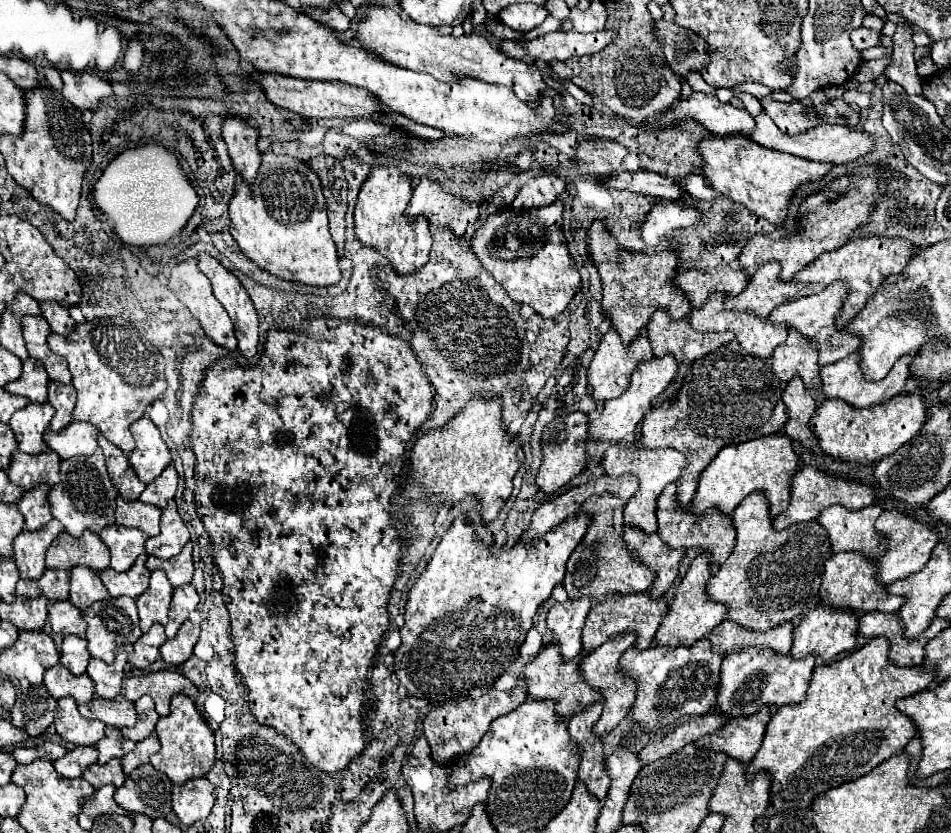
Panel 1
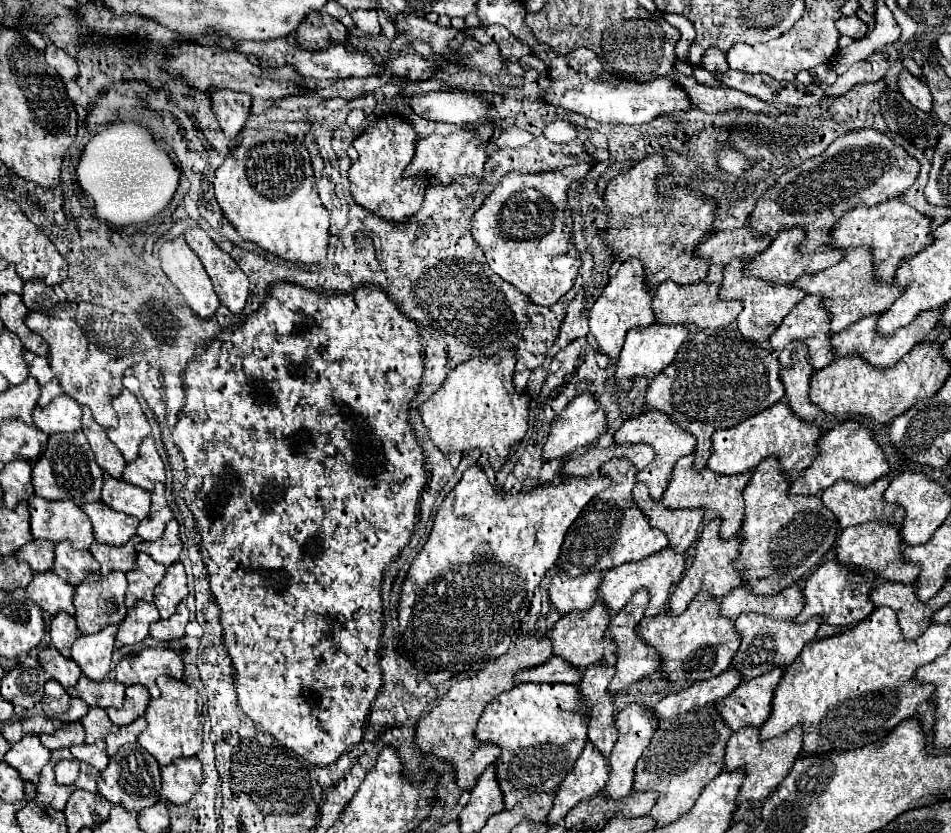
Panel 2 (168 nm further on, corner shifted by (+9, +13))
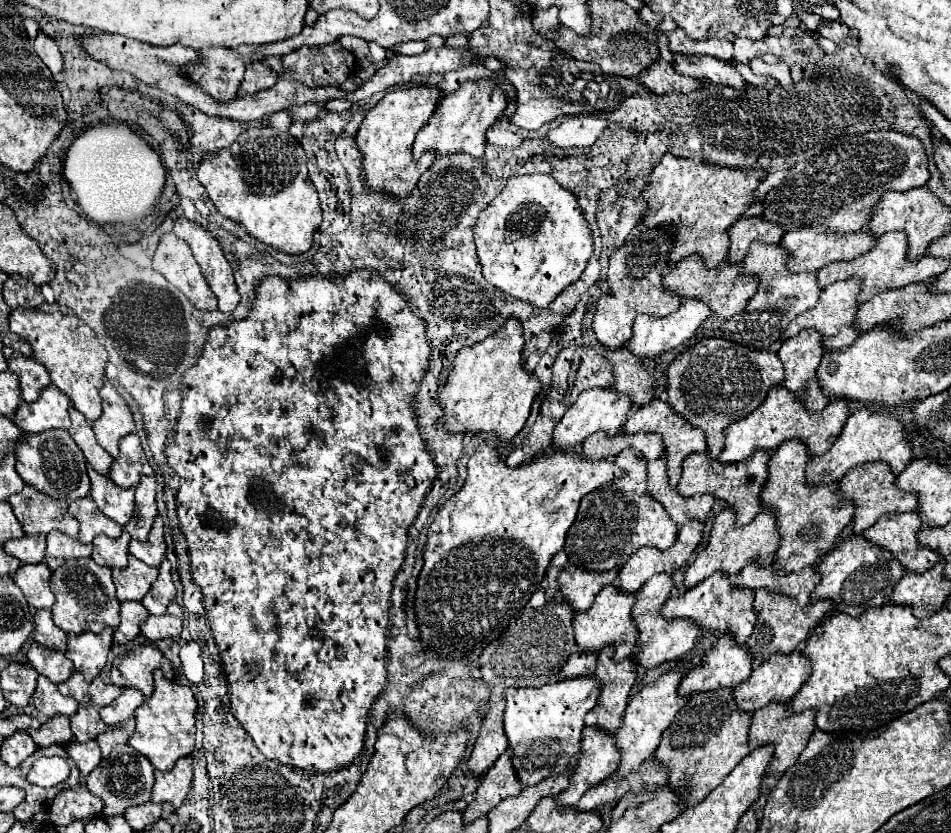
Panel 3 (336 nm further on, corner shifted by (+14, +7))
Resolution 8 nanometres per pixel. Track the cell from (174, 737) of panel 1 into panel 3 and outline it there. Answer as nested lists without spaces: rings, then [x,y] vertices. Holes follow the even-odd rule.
[[[160,670],[154,672],[154,692],[142,706],[136,710],[136,730],[130,736],[128,744],[144,754],[156,770],[172,770],[178,758],[188,756],[194,750],[194,714],[198,702],[190,690],[190,686],[178,684],[174,680],[166,680]]]

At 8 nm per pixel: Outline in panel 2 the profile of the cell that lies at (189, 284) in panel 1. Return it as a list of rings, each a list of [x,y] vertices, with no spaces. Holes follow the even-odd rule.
[[[179,236],[179,238],[173,238],[173,240],[167,240],[163,246],[161,246],[161,252],[159,252],[159,258],[161,258],[161,268],[163,272],[167,274],[167,278],[173,282],[173,286],[183,294],[187,306],[201,318],[209,320],[215,316],[217,308],[221,306],[215,290],[213,290],[213,284],[203,268],[203,264],[199,262],[199,258],[195,256],[195,252],[187,246],[185,238]]]

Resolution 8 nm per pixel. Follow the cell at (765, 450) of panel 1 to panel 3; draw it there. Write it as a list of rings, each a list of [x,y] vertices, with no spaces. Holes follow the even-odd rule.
[[[770,388],[768,396],[760,404],[760,408],[756,408],[746,418],[732,422],[728,426],[726,446],[718,460],[720,462],[740,462],[740,460],[752,456],[752,452],[758,448],[776,450],[784,440],[790,440],[790,438],[802,440],[808,446],[808,452],[812,456],[820,456],[826,450],[830,450],[830,446],[836,442],[836,438],[840,436],[840,432],[848,420],[848,414],[850,414],[848,400],[832,400],[828,404],[828,408],[824,408],[824,412],[808,412],[808,408],[804,408],[804,404],[800,404],[800,400],[796,400],[796,396],[792,396],[792,392],[788,392],[788,388]]]

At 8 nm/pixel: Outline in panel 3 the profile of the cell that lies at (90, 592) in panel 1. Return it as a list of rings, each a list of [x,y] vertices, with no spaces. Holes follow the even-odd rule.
[[[62,532],[46,534],[46,556],[44,562],[50,570],[56,570],[68,556],[90,556],[92,544],[80,544],[80,540],[70,540]]]

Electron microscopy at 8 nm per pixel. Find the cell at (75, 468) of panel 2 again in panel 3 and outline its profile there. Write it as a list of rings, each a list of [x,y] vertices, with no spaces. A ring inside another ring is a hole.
[[[48,430],[38,434],[24,432],[16,446],[16,472],[26,484],[66,502],[84,498],[90,492],[90,478],[86,474],[84,454],[66,430]]]

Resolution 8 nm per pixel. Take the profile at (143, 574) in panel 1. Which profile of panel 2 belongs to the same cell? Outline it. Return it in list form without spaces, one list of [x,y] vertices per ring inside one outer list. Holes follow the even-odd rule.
[[[133,536],[125,546],[119,546],[119,548],[95,542],[89,548],[89,552],[101,564],[101,574],[111,574],[111,572],[127,574],[129,570],[137,568],[137,552],[135,552],[137,542],[141,542],[141,538],[137,536]]]

